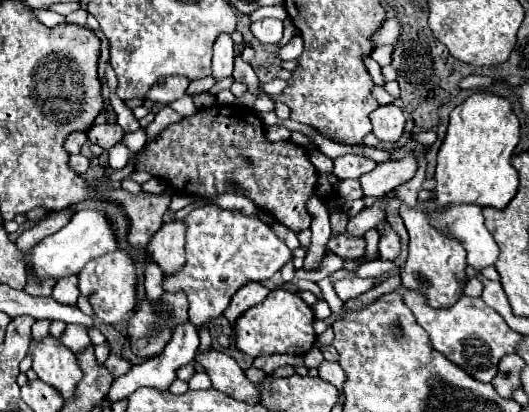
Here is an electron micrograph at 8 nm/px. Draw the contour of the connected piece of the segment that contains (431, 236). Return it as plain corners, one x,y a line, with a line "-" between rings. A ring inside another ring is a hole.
403,204
399,214
409,232
409,256
401,272
401,284
409,290
421,292
431,308
453,306
453,302
457,302
463,296
463,288
467,282
465,248
447,234
437,234
437,230
429,226
429,216
423,210
423,204
417,204
415,208
407,208

